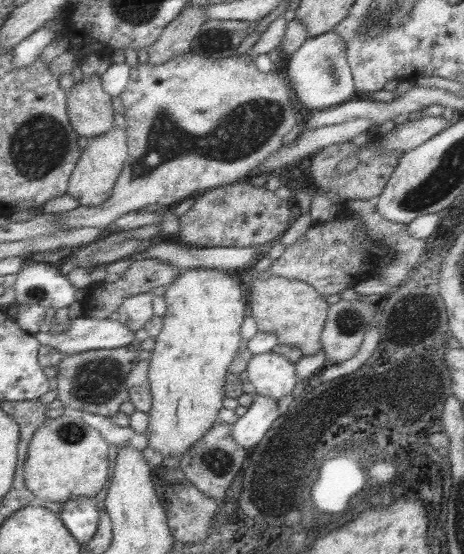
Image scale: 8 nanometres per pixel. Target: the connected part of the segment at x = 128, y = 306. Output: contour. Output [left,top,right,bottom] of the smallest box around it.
[118,291,155,331]

